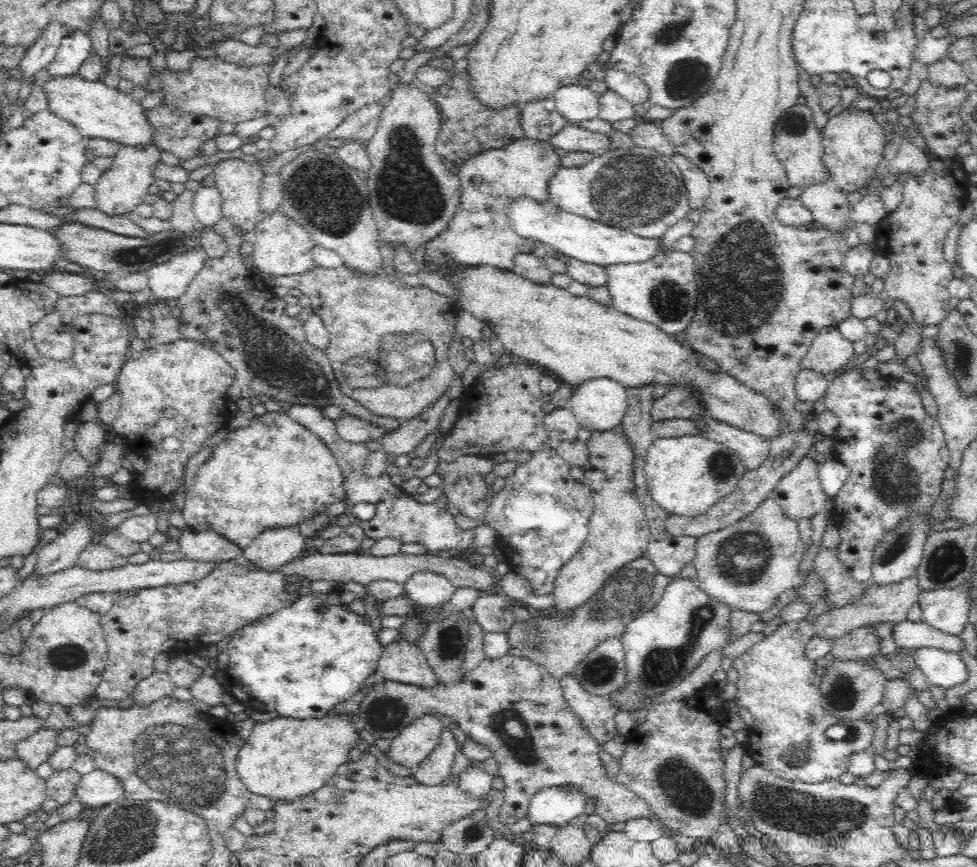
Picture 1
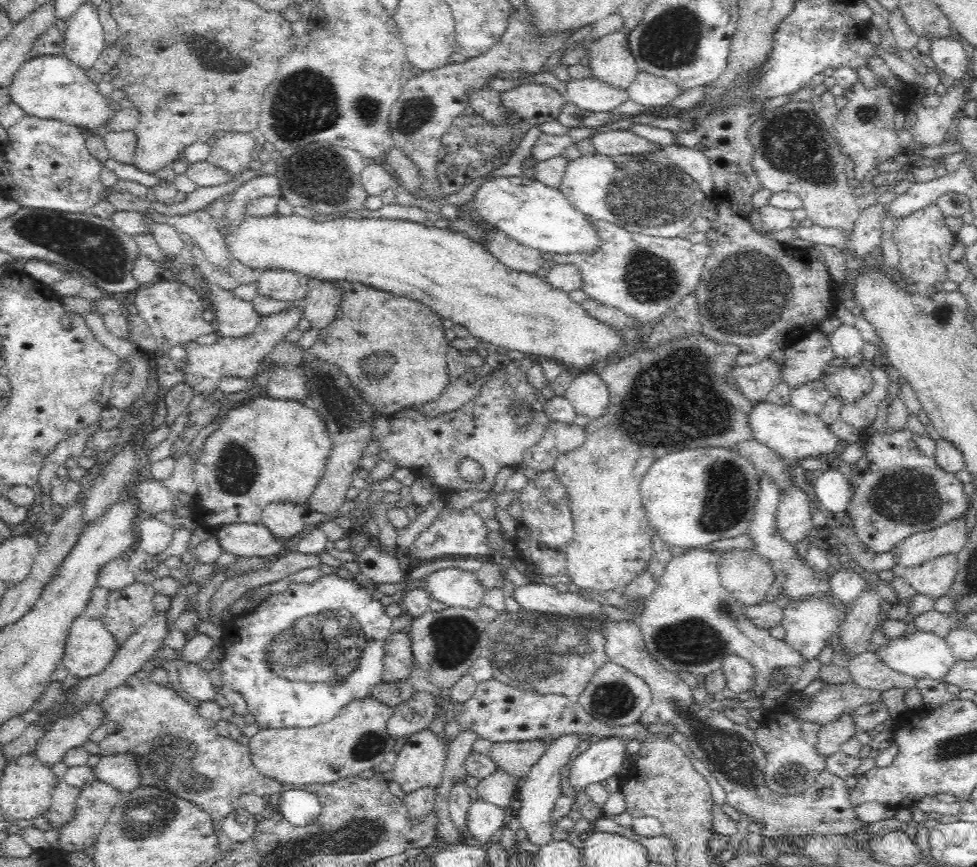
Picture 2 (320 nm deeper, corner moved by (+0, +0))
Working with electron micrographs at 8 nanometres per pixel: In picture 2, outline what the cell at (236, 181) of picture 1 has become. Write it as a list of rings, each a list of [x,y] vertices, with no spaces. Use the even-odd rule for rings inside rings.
[[[228,132],[220,140],[211,140],[207,162],[230,175],[239,175],[248,169],[256,144],[250,132]]]

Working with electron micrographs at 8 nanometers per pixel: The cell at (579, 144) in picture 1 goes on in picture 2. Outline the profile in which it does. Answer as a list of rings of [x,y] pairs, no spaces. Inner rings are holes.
[[[616,129],[603,133],[593,133],[592,144],[597,154],[616,156],[621,154],[648,154],[662,151],[662,147],[628,129]]]

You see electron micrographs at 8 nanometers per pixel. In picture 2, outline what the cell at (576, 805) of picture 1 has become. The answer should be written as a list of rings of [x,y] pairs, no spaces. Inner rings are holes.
[[[600,736],[600,740],[596,743],[589,743],[587,748],[582,748],[573,756],[570,762],[570,772],[568,782],[572,784],[574,790],[582,790],[588,784],[596,784],[602,780],[616,781],[622,778],[620,768],[626,759],[628,740],[621,736]]]

